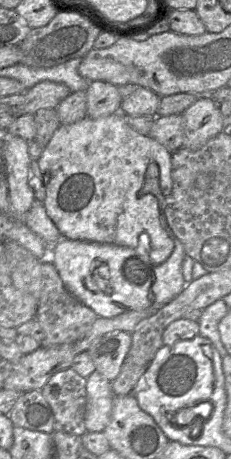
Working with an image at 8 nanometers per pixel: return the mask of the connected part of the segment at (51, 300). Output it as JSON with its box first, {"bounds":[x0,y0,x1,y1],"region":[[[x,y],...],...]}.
{"bounds":[35,260,98,347],"region":[[[50,260],[43,261],[42,274],[42,290],[35,317],[44,330],[44,340],[40,346],[52,347],[82,338],[98,318],[98,315],[67,290]]]}

